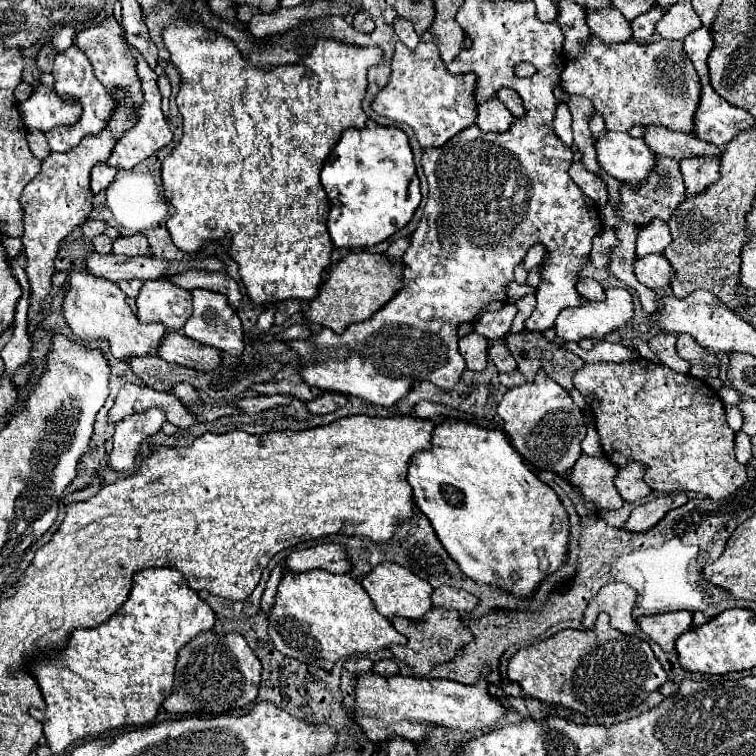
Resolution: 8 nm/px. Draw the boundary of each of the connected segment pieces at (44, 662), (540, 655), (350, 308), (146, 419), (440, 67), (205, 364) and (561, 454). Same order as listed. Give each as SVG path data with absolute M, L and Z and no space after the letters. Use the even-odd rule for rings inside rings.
M157 567L143 569L133 577L133 587L127 601L111 615L103 625L93 629L71 631L69 643L59 649L43 649L29 659L27 671L35 675L35 681L47 703L45 711L33 711L33 717L41 721L47 745L55 755L61 755L73 741L87 735L97 737L101 731L119 729L127 725L147 725L153 723L157 711L171 693L173 671L179 649L191 641L197 633L209 631L215 623L213 609L199 599L199 595L189 589L185 577L177 569Z
M601 613L593 629L563 629L553 637L519 649L509 661L509 679L519 683L523 691L547 705L559 705L571 711L585 715L589 721L595 721L599 713L623 713L631 707L637 707L645 701L645 697L657 691L665 681L667 673L663 671L661 663L655 659L647 641L639 635L627 635L609 625L609 617Z
M349 253L337 265L329 267L327 277L323 279L317 297L309 301L309 311L305 319L329 327L335 333L343 333L347 325L369 319L383 305L387 305L395 293L403 289L403 265L393 265L385 255L379 253Z
M147 409L141 413L133 413L115 425L113 435L113 451L111 451L111 467L113 469L131 469L139 451L139 445L145 437L154 435L167 421L163 409Z
M397 41L389 83L375 95L375 99L371 101L371 109L393 121L407 123L415 131L417 141L423 149L441 147L453 135L473 125L473 119L477 115L475 87L475 73L453 75L447 71L445 63L439 57L437 45L421 41L417 49L407 49L401 41Z
M167 333L161 347L157 349L157 355L161 355L169 363L177 363L177 365L191 367L205 373L221 365L219 349L197 343L195 339L185 337L183 333Z
M539 371L533 383L511 387L503 395L497 415L503 419L503 431L507 433L509 441L533 469L565 475L581 457L585 417L569 393L549 379L545 371Z

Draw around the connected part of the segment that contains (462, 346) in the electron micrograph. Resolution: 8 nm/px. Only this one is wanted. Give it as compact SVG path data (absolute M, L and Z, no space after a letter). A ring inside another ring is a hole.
M475 331L459 337L459 353L463 355L467 369L483 371L487 365L487 339Z

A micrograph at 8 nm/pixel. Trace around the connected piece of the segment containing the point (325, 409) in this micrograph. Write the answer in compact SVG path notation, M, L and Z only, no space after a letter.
M323 393L321 397L305 403L305 407L313 415L325 415L325 413L333 413L335 409L343 407L345 403L347 403L347 397L345 395L339 395L339 393Z

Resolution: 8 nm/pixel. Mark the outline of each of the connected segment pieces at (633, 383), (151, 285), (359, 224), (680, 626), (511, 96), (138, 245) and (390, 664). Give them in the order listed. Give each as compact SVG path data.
M647 359L623 361L623 363L595 363L583 365L575 377L575 389L593 397L593 417L595 429L601 439L601 447L605 457L617 465L619 469L631 461L637 461L645 467L643 481L663 493L679 493L693 491L701 493L711 501L719 501L731 495L747 481L745 465L737 463L733 441L735 431L725 421L725 407L719 399L717 391L711 389L705 381L693 375L681 375L669 369L667 365L657 365Z
M165 279L143 283L137 295L137 319L141 323L163 323L181 329L191 317L191 291L171 285Z
M367 125L363 129L347 129L333 147L333 151L329 153L329 157L325 159L321 171L321 183L331 201L327 227L335 247L355 249L355 247L371 247L385 241L387 237L391 237L395 231L403 229L409 223L421 201L413 153L407 135L397 127Z
M673 611L673 613L653 615L653 617L641 617L639 627L663 651L673 651L677 637L693 627L693 615L689 611Z
M503 87L503 89L499 89L495 95L497 95L497 99L501 99L501 101L505 103L505 107L507 107L515 117L523 117L523 115L525 115L523 101L521 101L521 97L519 97L513 89Z
M131 235L131 237L117 237L113 241L113 253L115 255L149 255L149 243L143 235Z
M387 659L387 661L377 661L375 667L373 667L373 671L379 673L379 675L393 675L393 673L399 673L399 667L397 667L395 661Z

